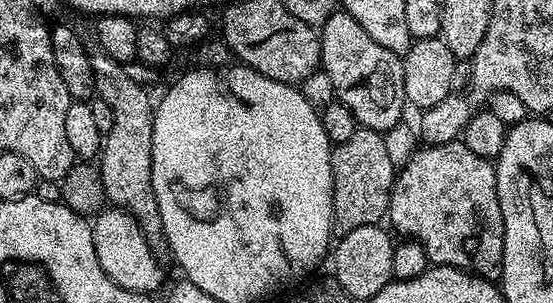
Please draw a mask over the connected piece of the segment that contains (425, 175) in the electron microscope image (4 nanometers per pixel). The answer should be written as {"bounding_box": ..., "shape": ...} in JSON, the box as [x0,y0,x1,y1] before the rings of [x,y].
{"bounding_box":[388,141,504,281],"shape":[[[462,141],[431,143],[419,146],[412,157],[395,174],[388,223],[410,241],[417,241],[430,258],[440,267],[458,267],[481,279],[498,281],[502,278],[504,257],[504,217],[500,213],[500,197],[496,193],[495,164],[484,156],[472,153]]]}

